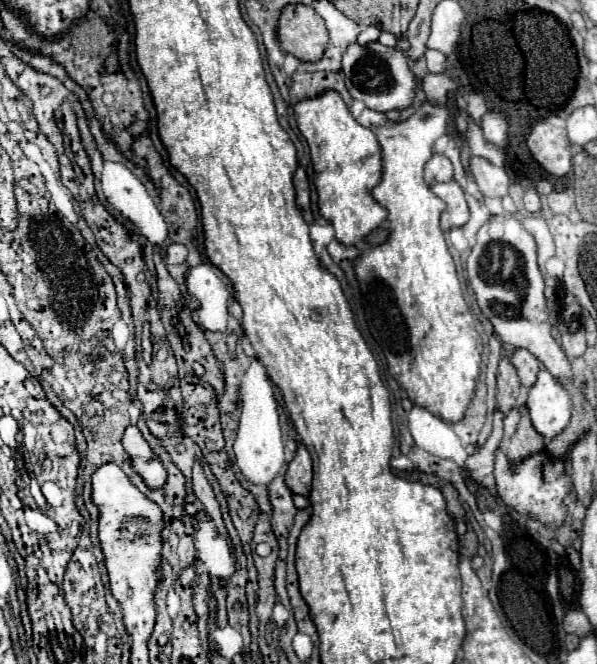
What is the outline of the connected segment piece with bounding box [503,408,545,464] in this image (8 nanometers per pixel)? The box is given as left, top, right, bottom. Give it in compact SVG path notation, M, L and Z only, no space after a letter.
M521 408L521 422L517 426L517 432L511 436L509 446L503 450L505 450L505 456L509 458L511 464L519 464L529 456L543 454L545 440L535 432L525 408Z

